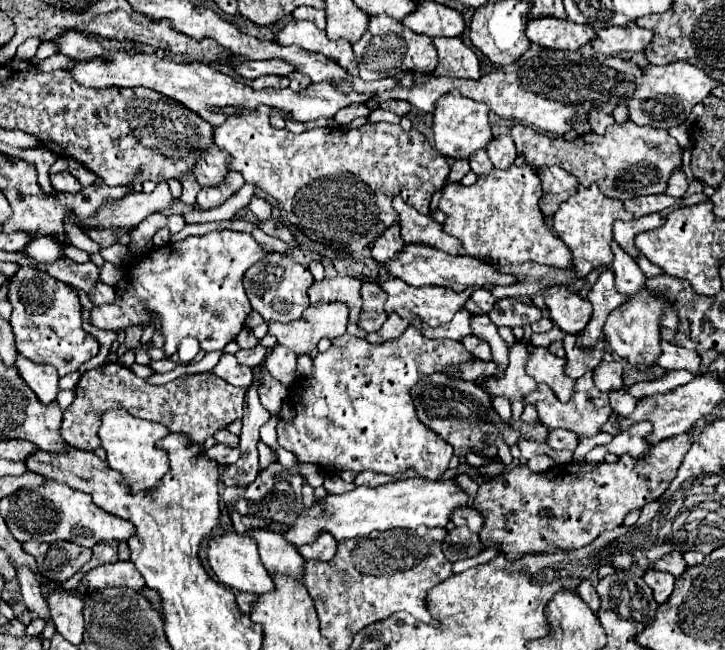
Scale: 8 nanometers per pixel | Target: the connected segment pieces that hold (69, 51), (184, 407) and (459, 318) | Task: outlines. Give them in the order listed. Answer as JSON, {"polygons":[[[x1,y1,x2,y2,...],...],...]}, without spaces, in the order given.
{"polygons":[[[66,30,60,36,52,38,52,40,40,40,40,42,52,42,58,46,58,52,74,58,74,60,90,60,94,56,104,56,106,50,92,38,86,38,84,34,76,32,76,30]],[[108,362,82,374,74,392,76,400,64,410,62,438,82,450,96,450,100,446,100,420,102,414,112,408,124,408,132,416,164,424,170,432,186,434,194,444,204,444,204,440,216,430,242,418,242,404,246,394,244,388,236,388,210,372,182,376,164,386,152,386,138,378,130,368,116,362]],[[462,308,460,312,454,314,454,318,452,318,448,324,438,326,438,328,426,326,426,328,424,328,424,336,434,338,434,340,438,340,438,338,462,340,462,338,466,338,466,336,472,336,472,326,470,326,472,318,474,318,474,314,470,314,466,308]]]}

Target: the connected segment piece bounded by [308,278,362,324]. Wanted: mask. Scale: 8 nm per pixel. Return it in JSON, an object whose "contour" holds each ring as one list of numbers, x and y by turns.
{"contour":[[324,278,322,282,314,282,308,290,310,302,346,302,350,308,350,324,358,322,358,314,362,308,360,298,360,286,362,282,356,278]]}

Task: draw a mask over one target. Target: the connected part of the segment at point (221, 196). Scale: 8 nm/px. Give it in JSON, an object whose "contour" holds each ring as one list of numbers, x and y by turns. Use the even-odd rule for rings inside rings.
{"contour":[[228,172,226,180,230,180,230,182,222,188,202,188,198,192,198,208,200,210,210,210,210,208,224,204,230,198,230,194,238,192,244,186,244,178,238,172],[234,180,236,180,236,184,234,184]]}

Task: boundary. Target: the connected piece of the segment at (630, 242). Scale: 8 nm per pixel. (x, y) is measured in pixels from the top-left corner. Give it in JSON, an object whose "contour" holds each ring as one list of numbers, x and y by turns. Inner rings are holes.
{"contour":[[662,210,662,212,656,212,656,214,648,214,648,216,642,216,642,218,634,218,630,222,616,220,616,224,614,224,614,240,618,242,618,246,624,252,628,252,634,260,638,260,640,250,634,244,636,234,640,234,644,230,650,230,654,226,662,226,666,222,666,216,668,216,668,210]]}

